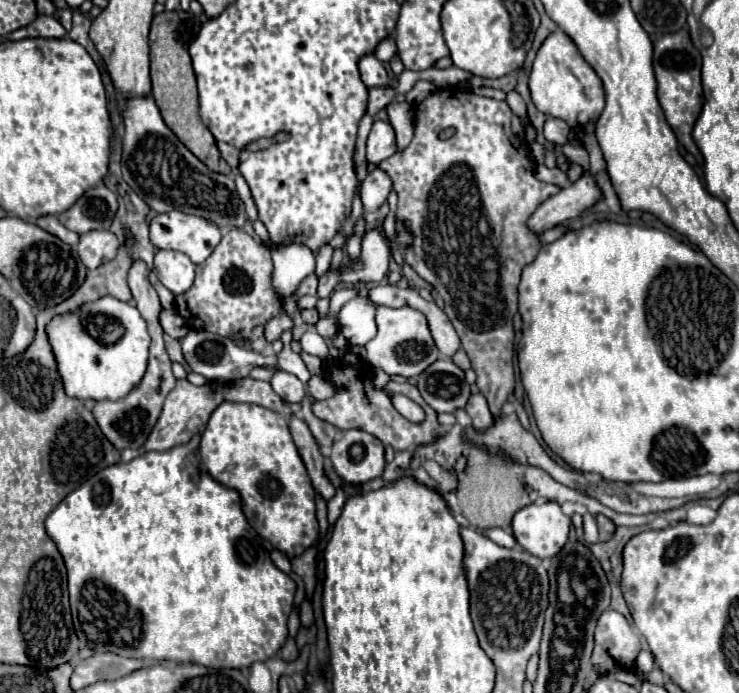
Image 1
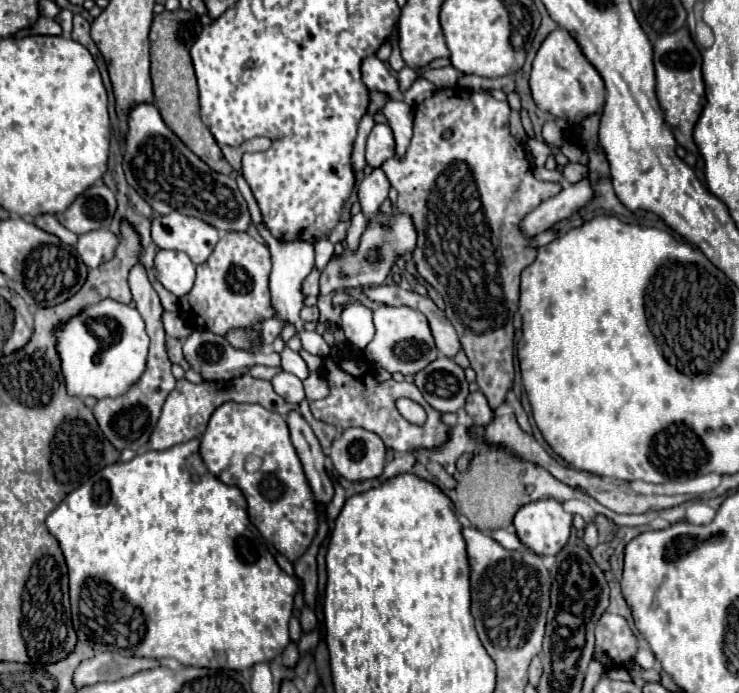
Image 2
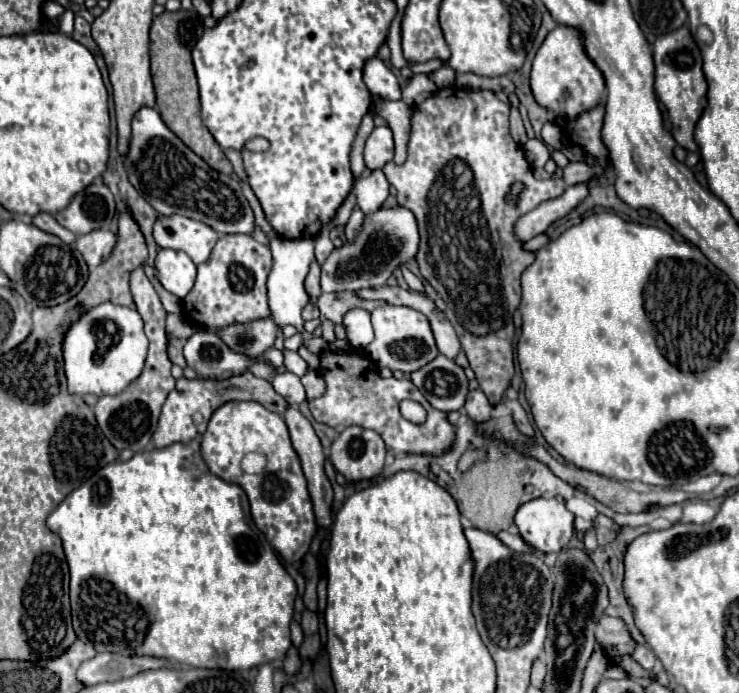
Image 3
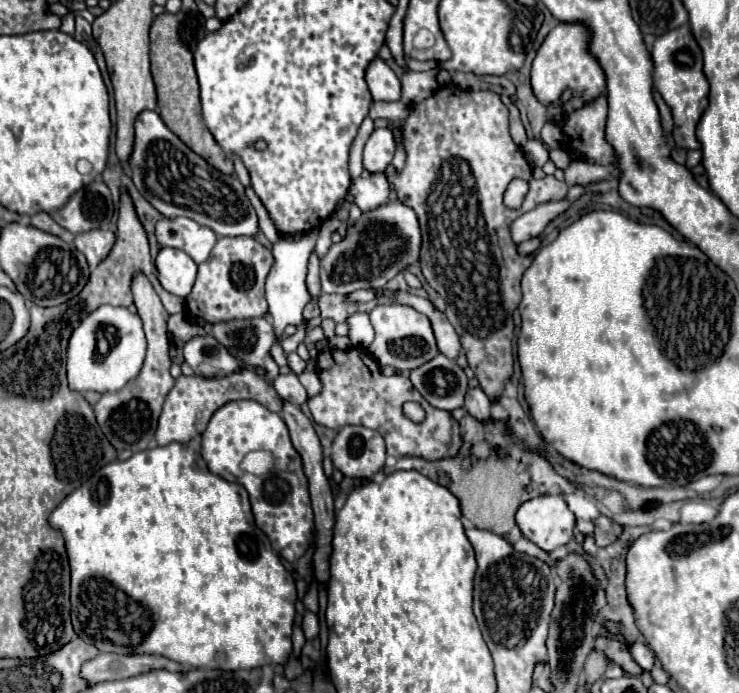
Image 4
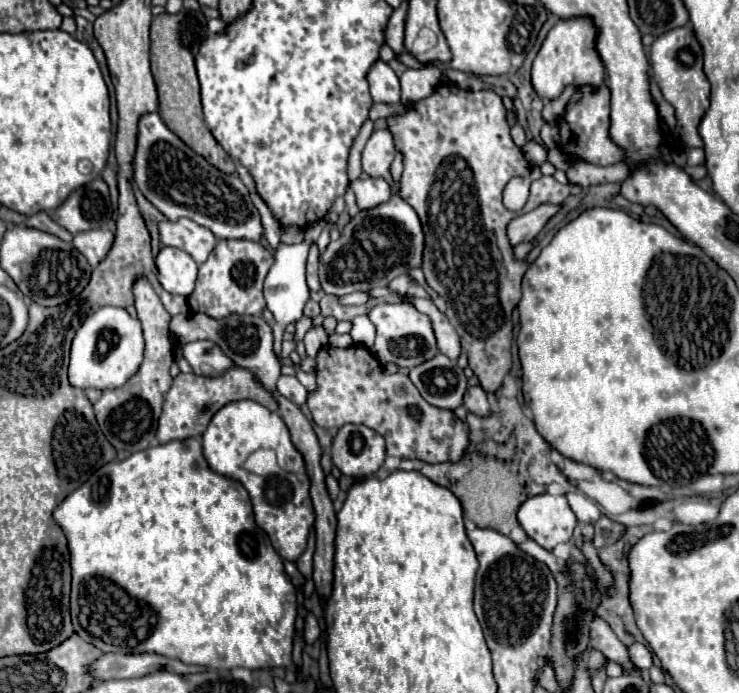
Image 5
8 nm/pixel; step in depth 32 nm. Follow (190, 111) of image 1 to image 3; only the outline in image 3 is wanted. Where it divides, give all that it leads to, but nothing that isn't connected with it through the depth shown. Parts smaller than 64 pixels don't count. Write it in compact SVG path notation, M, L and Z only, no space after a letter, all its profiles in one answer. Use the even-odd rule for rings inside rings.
M164 12L154 18L150 28L150 60L152 60L152 80L156 88L156 110L160 112L164 124L192 148L202 160L208 160L212 168L224 174L232 174L232 164L222 152L222 148L216 144L214 136L208 132L208 128L202 124L200 118L200 100L198 100L198 84L196 84L196 72L192 64L190 50L180 42L178 36L178 16L182 12Z

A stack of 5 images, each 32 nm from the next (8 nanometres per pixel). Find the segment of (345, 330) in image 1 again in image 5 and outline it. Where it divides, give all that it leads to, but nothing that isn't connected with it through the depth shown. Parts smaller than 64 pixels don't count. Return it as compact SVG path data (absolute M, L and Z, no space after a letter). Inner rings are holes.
M356 316L356 318L352 320L350 336L354 338L354 344L356 344L356 346L372 348L372 346L374 346L374 338L376 338L376 328L374 328L374 324L368 320L368 316Z

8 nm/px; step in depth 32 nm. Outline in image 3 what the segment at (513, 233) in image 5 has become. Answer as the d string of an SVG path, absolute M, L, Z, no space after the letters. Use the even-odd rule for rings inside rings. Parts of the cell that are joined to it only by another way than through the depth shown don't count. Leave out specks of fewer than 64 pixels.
M584 184L568 186L564 196L560 196L556 200L546 200L538 208L534 208L528 214L524 214L522 218L518 218L518 222L514 224L516 238L526 242L526 240L542 234L554 220L566 216L580 200L584 200L584 196L586 196L584 192L586 192Z

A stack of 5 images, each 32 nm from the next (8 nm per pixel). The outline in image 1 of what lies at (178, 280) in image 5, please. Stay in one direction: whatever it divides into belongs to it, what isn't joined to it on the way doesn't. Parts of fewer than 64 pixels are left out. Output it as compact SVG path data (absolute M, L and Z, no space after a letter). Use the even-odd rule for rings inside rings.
M158 250L154 256L154 268L158 272L158 280L176 296L188 292L194 282L196 264L184 252Z

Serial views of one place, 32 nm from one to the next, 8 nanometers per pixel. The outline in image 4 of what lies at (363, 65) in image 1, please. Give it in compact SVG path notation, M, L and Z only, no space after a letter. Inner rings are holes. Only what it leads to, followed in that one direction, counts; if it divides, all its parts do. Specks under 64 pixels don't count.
M376 58L370 62L368 70L366 70L366 82L370 88L372 98L384 100L384 102L396 102L401 98L401 84L398 76L390 70L390 66Z

